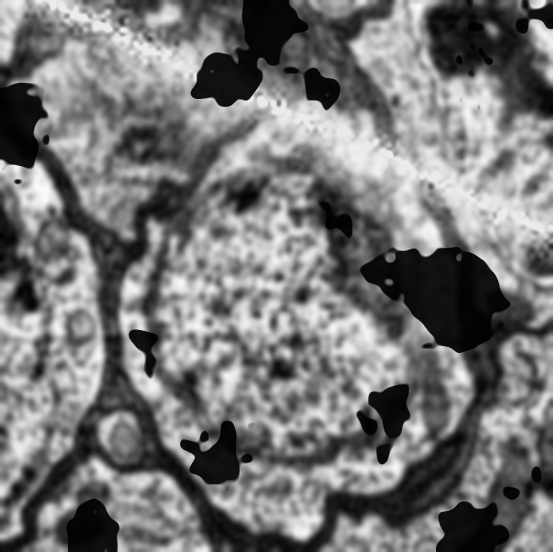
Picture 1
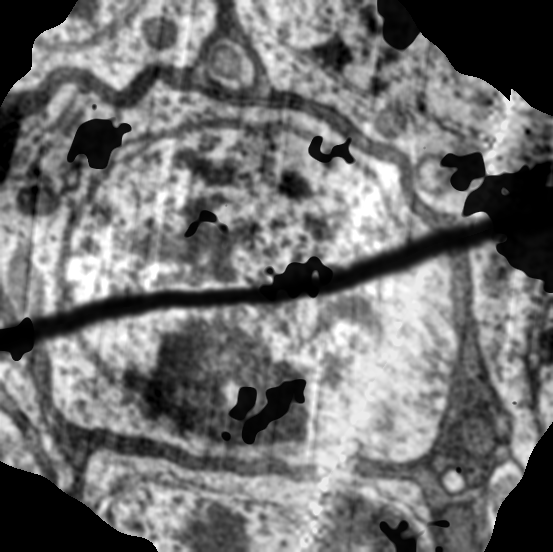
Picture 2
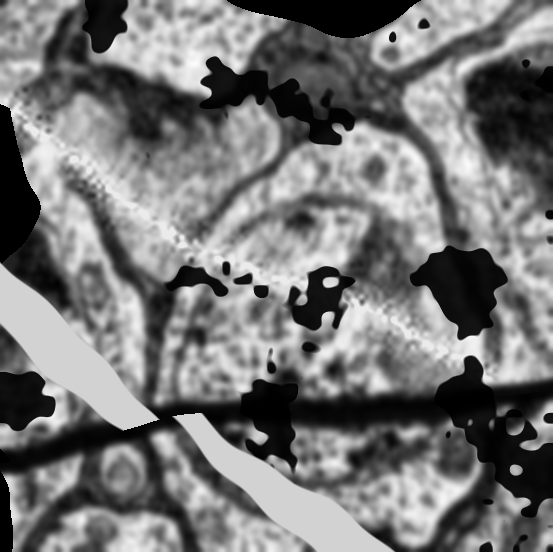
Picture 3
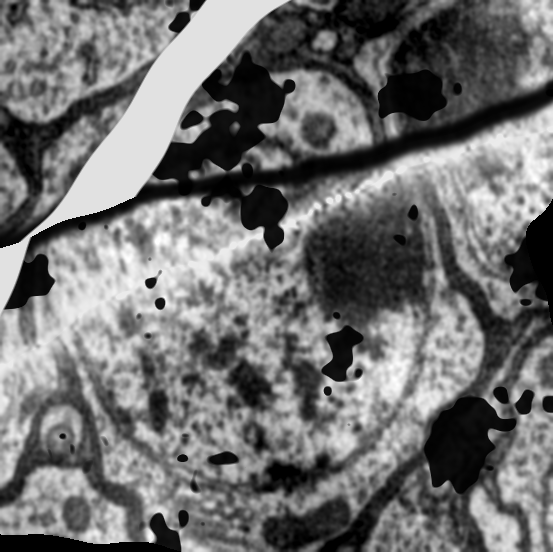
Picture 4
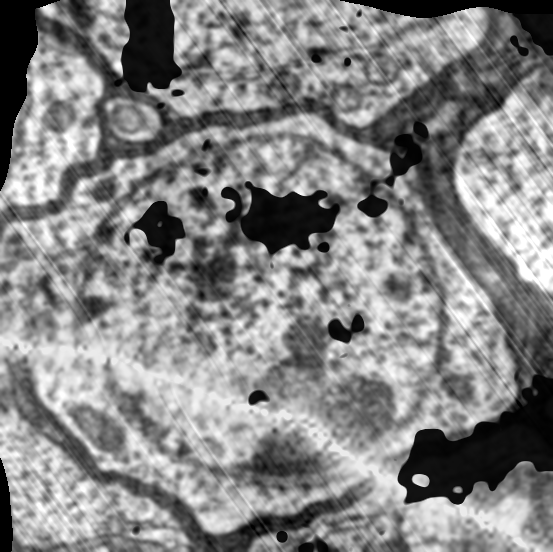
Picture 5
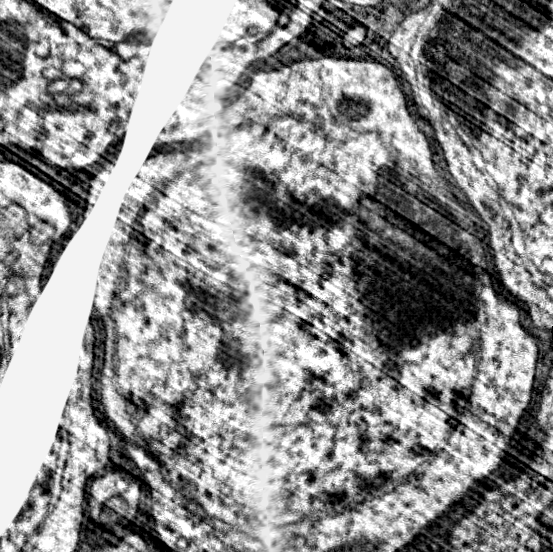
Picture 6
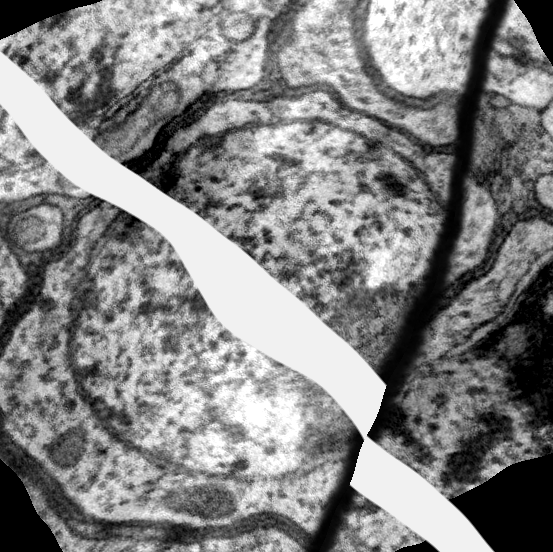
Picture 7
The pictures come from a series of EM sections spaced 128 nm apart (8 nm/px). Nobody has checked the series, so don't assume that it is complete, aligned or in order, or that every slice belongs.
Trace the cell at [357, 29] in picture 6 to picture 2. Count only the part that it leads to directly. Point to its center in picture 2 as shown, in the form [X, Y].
[452, 481]

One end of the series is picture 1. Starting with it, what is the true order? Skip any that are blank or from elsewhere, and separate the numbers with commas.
1, 3, 7, 5, 2, 4, 6

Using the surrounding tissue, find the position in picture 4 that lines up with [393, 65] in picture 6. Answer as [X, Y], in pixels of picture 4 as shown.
[356, 86]

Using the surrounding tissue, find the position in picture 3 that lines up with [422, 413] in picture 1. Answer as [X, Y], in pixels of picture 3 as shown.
[445, 426]

